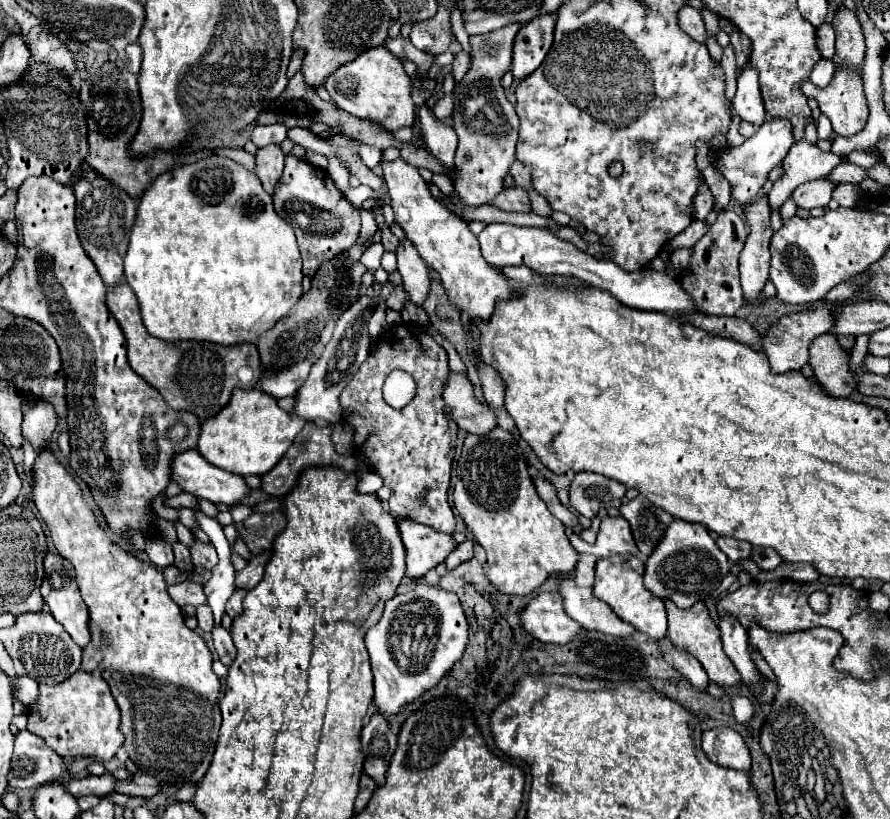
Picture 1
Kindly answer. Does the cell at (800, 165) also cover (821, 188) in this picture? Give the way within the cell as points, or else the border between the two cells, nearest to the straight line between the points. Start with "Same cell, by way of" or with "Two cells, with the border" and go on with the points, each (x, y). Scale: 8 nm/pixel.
Two cells, with the border (790, 198), (791, 194), (793, 193), (793, 190), (797, 189), (800, 185), (803, 185), (808, 181), (815, 181), (816, 179), (826, 178)

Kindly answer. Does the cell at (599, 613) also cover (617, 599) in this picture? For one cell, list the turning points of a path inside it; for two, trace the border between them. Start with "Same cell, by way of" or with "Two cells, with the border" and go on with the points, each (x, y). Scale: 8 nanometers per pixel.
Two cells, with the border (593, 587), (594, 597), (608, 604), (622, 621), (629, 623), (635, 628), (635, 632)

